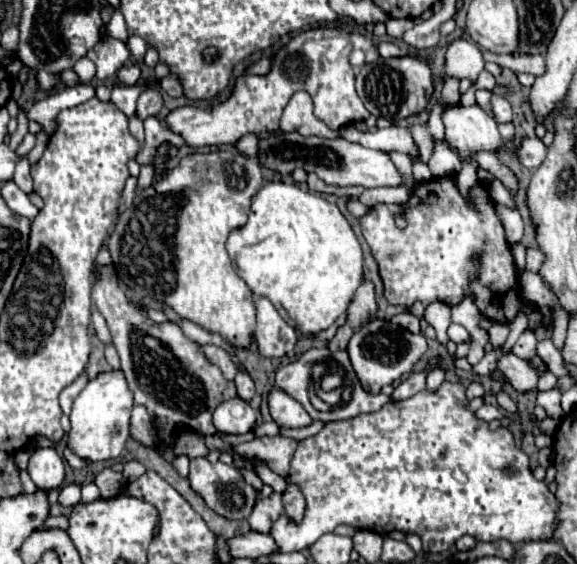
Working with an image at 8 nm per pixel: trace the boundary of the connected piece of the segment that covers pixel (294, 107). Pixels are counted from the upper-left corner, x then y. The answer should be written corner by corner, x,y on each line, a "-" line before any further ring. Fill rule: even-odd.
296,92
290,102
286,104
282,118
280,118
280,130
284,132
300,132
304,136
326,136
336,138
338,132
330,130
324,122
320,122
314,112
314,104
308,92

